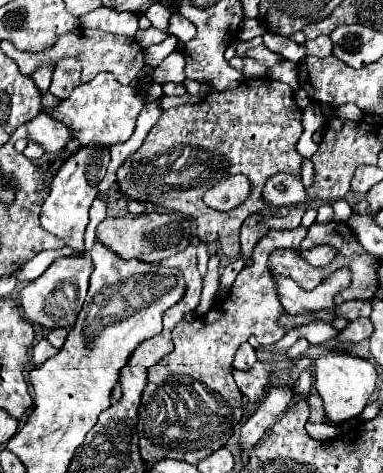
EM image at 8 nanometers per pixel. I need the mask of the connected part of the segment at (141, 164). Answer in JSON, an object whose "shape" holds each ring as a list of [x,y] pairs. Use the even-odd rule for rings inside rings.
{"shape":[[[268,76],[244,80],[234,90],[208,94],[200,104],[166,110],[144,144],[118,168],[118,188],[132,200],[160,204],[194,218],[200,242],[220,242],[228,258],[238,258],[242,222],[252,214],[272,210],[262,202],[266,178],[276,172],[300,176],[302,156],[296,152],[296,142],[302,134],[300,120],[302,110],[288,84]],[[230,174],[244,174],[250,180],[250,198],[230,212],[210,210],[202,202],[202,194]]]}

